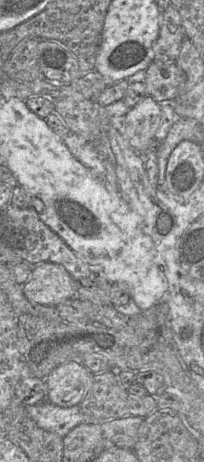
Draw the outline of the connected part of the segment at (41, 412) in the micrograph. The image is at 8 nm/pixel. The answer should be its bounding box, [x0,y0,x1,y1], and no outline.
[25,401,84,437]

